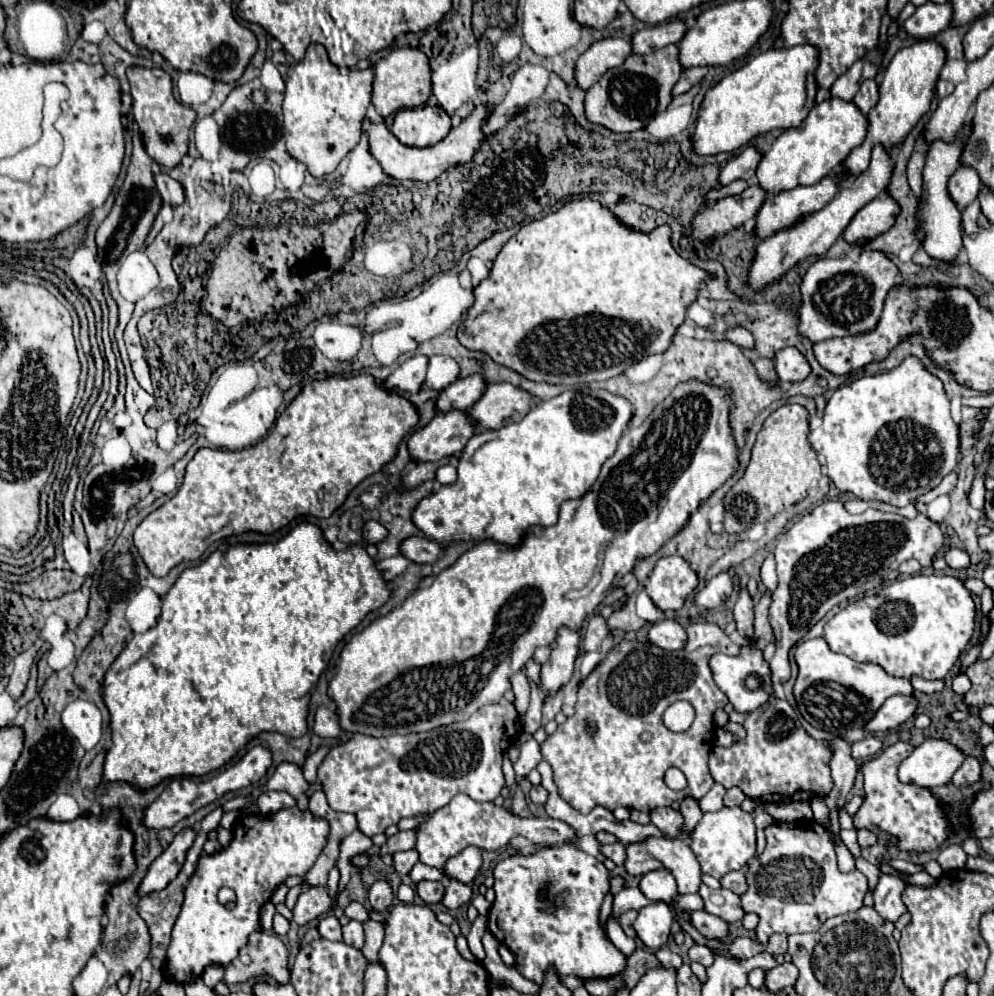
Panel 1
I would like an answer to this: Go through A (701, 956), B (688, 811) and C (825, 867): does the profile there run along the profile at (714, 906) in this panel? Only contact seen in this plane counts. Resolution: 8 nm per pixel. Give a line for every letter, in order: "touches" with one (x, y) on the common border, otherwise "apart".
A: apart
B: apart
C: touches (741, 906)

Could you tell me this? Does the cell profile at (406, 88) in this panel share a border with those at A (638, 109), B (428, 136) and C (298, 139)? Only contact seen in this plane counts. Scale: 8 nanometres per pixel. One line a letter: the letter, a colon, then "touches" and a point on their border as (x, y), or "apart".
A: apart
B: touches (407, 107)
C: touches (372, 86)

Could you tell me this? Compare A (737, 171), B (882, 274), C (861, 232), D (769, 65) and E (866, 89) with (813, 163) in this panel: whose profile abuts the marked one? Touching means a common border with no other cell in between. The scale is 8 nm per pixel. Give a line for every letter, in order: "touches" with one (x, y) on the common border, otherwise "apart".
A: touches (756, 167)
B: apart
C: apart
D: touches (801, 122)
E: touches (858, 108)

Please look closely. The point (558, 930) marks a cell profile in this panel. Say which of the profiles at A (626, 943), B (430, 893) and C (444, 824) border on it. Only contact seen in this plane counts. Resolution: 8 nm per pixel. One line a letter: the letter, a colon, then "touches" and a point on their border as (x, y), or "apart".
A: touches (618, 949)
B: apart
C: touches (559, 844)

